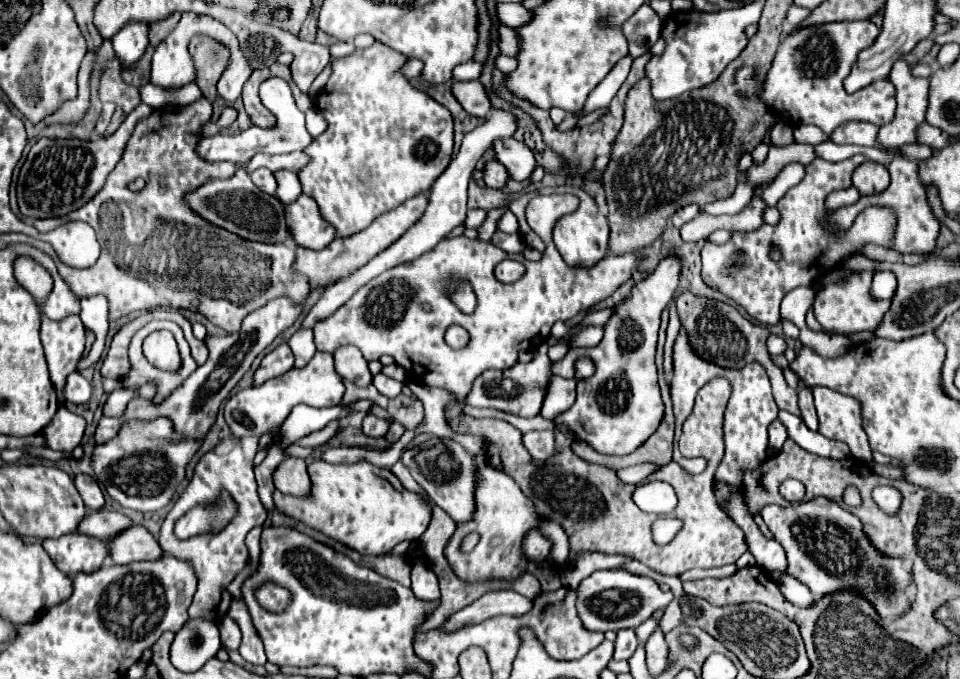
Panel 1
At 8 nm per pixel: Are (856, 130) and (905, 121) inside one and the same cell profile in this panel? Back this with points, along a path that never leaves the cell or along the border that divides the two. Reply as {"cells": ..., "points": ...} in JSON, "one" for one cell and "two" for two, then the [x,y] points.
{"cells":"two","points":[[879,128],[879,131],[877,132],[876,141],[881,145],[881,148]]}

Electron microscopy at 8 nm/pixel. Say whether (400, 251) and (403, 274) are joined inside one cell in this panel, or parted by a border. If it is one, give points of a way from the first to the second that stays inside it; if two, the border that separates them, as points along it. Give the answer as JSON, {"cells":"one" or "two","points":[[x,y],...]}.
{"cells":"two","points":[[365,284],[389,268],[415,261],[420,255],[435,249],[439,243]]}

